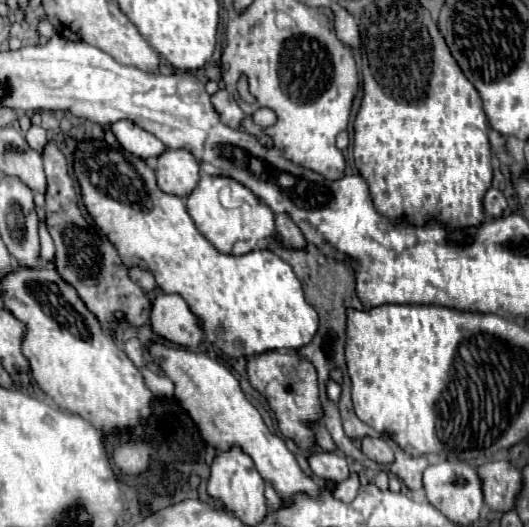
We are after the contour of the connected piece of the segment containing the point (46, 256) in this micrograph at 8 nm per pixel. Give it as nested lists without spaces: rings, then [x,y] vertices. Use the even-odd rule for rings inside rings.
[[[43,223],[39,225],[39,235],[41,235],[41,261],[43,263],[53,263],[55,247],[53,247],[53,239],[51,239],[51,235],[49,235],[49,231]]]

